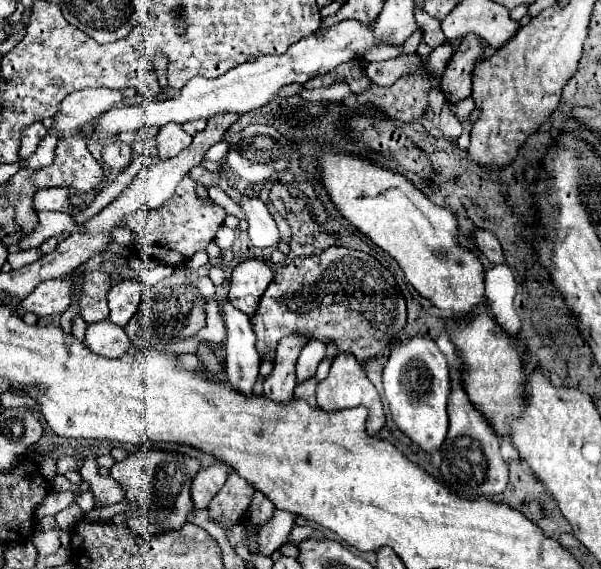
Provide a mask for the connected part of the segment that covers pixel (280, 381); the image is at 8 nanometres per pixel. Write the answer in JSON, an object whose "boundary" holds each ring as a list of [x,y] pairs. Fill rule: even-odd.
{"boundary":[[[287,335],[279,341],[277,353],[275,353],[275,367],[271,375],[265,379],[265,387],[263,387],[265,397],[271,397],[275,401],[285,401],[285,403],[293,399],[293,389],[297,385],[295,363],[301,349],[309,341],[311,339],[307,335]]]}

